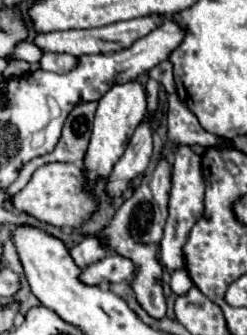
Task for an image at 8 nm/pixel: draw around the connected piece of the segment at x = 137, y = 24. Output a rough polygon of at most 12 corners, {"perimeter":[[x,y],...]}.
{"perimeter":[[143,16],[91,30],[39,34],[35,46],[59,54],[109,54],[163,24]]}

